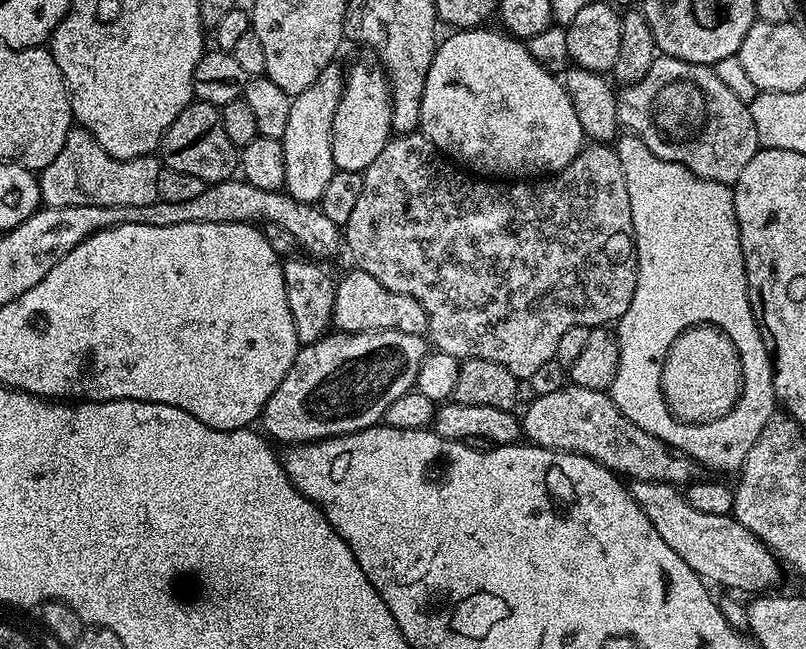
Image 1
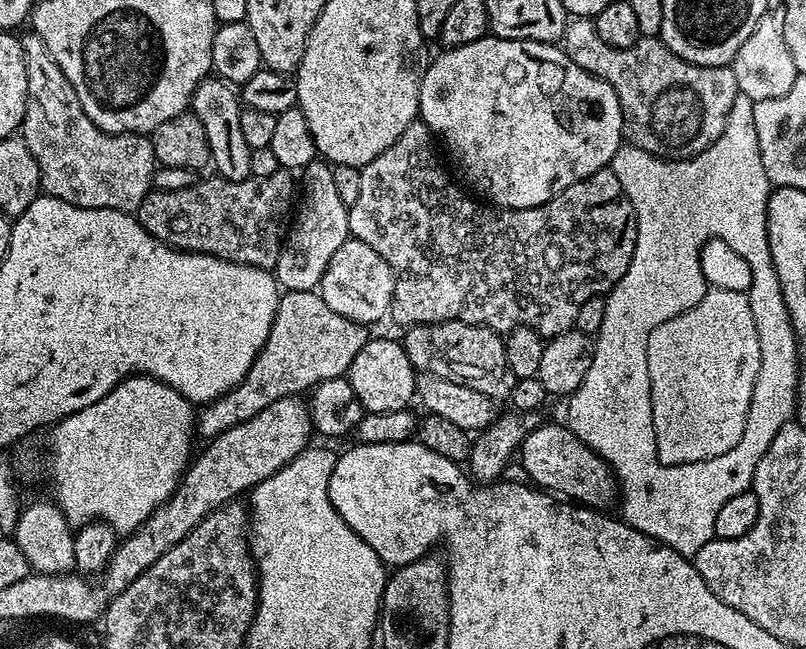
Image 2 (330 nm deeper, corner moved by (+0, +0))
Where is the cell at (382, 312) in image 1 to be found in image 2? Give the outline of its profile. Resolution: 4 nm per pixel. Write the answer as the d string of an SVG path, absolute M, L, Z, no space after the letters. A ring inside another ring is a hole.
M319 291L284 292L270 326L270 334L258 358L254 358L246 378L242 378L240 385L231 388L224 396L199 409L194 420L195 431L199 435L201 432L205 441L210 441L230 430L230 426L238 426L254 418L254 414L266 410L266 406L278 402L278 398L300 396L317 384L345 375L354 358L358 358L358 350L366 346L369 338L370 332L365 325L342 318L342 314L334 314Z

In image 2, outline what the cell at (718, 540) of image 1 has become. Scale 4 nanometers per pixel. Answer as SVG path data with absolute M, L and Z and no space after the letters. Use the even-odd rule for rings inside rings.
M545 422L520 443L518 464L520 460L525 474L529 476L525 477L535 487L557 497L597 510L607 509L607 504L611 500L613 503L618 496L618 481L612 469L598 453L582 442L582 438L575 436L571 428L560 424Z

